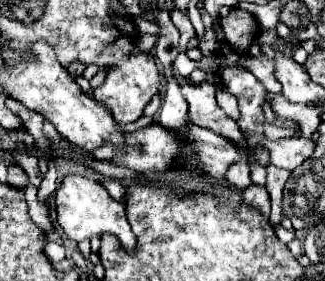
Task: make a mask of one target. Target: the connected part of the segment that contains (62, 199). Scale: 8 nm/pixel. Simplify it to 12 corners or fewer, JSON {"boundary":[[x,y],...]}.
{"boundary":[[67,175],[55,191],[57,223],[73,241],[111,233],[137,239],[97,181]]}

